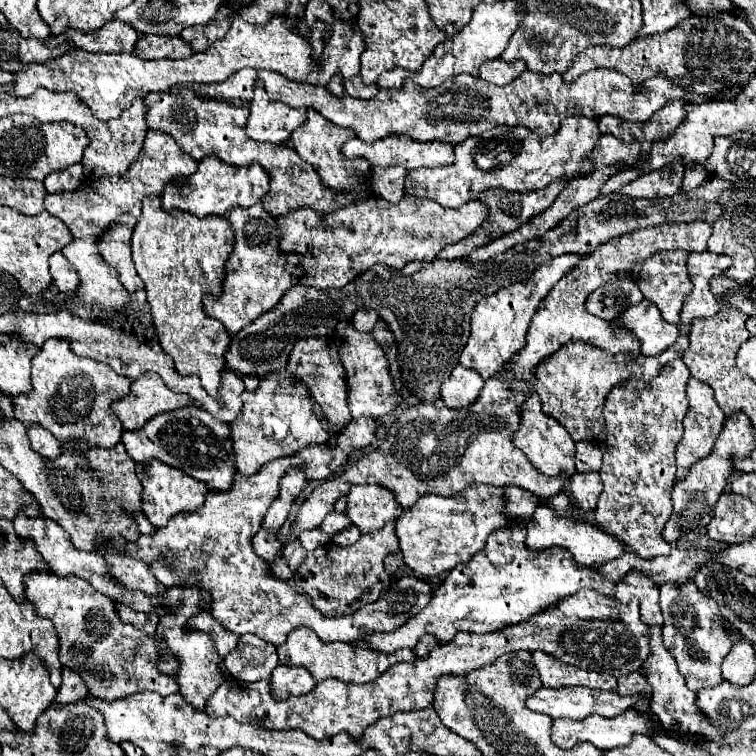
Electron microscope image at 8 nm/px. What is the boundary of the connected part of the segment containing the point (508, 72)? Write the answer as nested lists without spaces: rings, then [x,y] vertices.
[[[493,59],[493,61],[483,63],[479,77],[489,81],[489,83],[495,83],[495,85],[507,85],[513,79],[517,79],[523,71],[525,71],[525,63],[523,61],[507,63],[503,59]]]

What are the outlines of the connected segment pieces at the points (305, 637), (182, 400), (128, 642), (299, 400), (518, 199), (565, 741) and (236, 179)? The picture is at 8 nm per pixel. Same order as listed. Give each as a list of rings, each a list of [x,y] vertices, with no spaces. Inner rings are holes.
[[[297,627],[295,631],[291,631],[287,641],[277,647],[277,655],[279,655],[281,665],[299,665],[299,667],[309,669],[317,683],[325,681],[329,677],[335,677],[335,679],[341,679],[347,683],[367,683],[367,681],[377,679],[383,671],[387,671],[387,667],[391,667],[399,661],[415,659],[415,653],[411,653],[411,651],[399,651],[399,655],[375,655],[375,651],[367,651],[367,649],[351,645],[351,643],[341,643],[341,641],[323,643],[315,635],[315,631],[311,631],[309,627]]]
[[[147,373],[131,383],[131,393],[111,405],[123,429],[139,429],[151,417],[189,405],[189,395],[173,393],[157,373]]]
[[[29,575],[27,577],[27,599],[39,613],[39,617],[49,619],[55,625],[59,637],[59,661],[63,667],[75,671],[89,689],[91,699],[113,701],[139,691],[155,691],[159,695],[177,693],[177,683],[171,675],[159,671],[159,647],[155,637],[145,635],[131,623],[123,623],[117,613],[117,603],[103,593],[95,591],[89,582],[75,576],[57,577],[57,575]]]
[[[309,337],[297,341],[283,371],[263,377],[263,387],[259,387],[259,391],[245,391],[241,395],[241,415],[229,423],[237,473],[251,477],[271,459],[295,455],[309,445],[323,445],[329,439],[329,431],[341,431],[351,421],[345,395],[345,371],[339,361],[335,341],[331,337]],[[309,397],[319,401],[329,423],[321,423],[315,417]]]
[[[551,183],[549,187],[529,191],[529,193],[515,193],[515,191],[503,191],[503,189],[491,189],[491,191],[483,193],[479,197],[479,201],[483,201],[489,207],[489,219],[471,237],[467,237],[467,241],[471,241],[475,245],[481,245],[481,243],[489,243],[489,241],[493,241],[493,239],[497,239],[505,233],[511,233],[511,231],[519,229],[531,217],[535,217],[541,211],[545,211],[547,207],[551,207],[551,203],[557,199],[557,195],[561,193],[563,187],[565,187],[565,183]]]
[[[633,707],[627,709],[625,713],[617,715],[617,717],[611,717],[611,719],[599,717],[599,715],[589,715],[589,717],[583,719],[583,721],[555,719],[555,721],[553,721],[553,735],[551,735],[551,739],[553,739],[553,743],[555,743],[557,747],[561,747],[561,749],[569,749],[571,745],[575,745],[575,743],[579,743],[579,741],[589,741],[589,743],[593,743],[595,747],[599,747],[599,749],[603,749],[603,751],[609,751],[609,749],[615,749],[615,747],[621,747],[621,745],[631,743],[633,735],[637,735],[637,733],[647,735],[647,737],[653,737],[653,735],[659,733],[659,735],[667,735],[667,737],[671,737],[671,739],[675,739],[675,741],[681,741],[681,743],[695,743],[695,745],[699,745],[699,747],[707,747],[707,737],[703,737],[703,735],[693,735],[693,733],[681,733],[679,729],[665,729],[653,715],[641,713],[641,711],[633,709]]]
[[[209,155],[203,157],[199,163],[197,173],[185,177],[187,181],[183,187],[171,183],[165,187],[161,195],[163,211],[173,211],[181,209],[187,213],[193,213],[197,217],[207,217],[207,215],[219,215],[223,217],[231,207],[251,207],[261,201],[261,197],[269,191],[269,177],[265,169],[259,163],[253,163],[251,167],[231,167],[223,163],[219,157]]]

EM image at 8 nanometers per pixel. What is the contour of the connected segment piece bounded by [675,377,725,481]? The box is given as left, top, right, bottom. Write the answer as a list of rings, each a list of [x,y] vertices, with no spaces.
[[[689,377],[687,381],[687,397],[689,397],[689,411],[683,419],[683,427],[685,427],[685,433],[683,433],[683,439],[679,441],[677,445],[677,481],[683,479],[683,475],[687,473],[687,467],[703,457],[707,457],[713,449],[713,443],[719,435],[719,431],[723,429],[723,421],[725,421],[725,415],[723,411],[719,409],[719,405],[715,403],[715,397],[713,397],[713,391],[707,383],[695,379],[695,377]]]

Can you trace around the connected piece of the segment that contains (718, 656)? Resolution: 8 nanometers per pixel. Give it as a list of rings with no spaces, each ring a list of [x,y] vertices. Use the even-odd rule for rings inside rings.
[[[693,581],[687,583],[663,583],[659,585],[661,599],[659,607],[665,617],[663,625],[663,645],[675,657],[679,673],[685,677],[685,683],[691,691],[701,691],[715,687],[723,681],[721,663],[741,639],[741,633],[729,625],[729,621],[719,613],[719,607],[713,599],[707,599]]]

